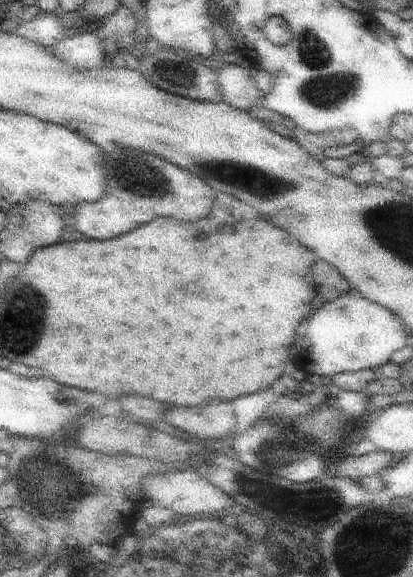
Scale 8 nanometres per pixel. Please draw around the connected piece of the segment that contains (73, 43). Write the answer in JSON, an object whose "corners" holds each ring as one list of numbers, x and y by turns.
{"corners":[[84,29,79,34,65,35,51,49,61,60,82,69,100,69,109,63,102,38,95,29]]}

